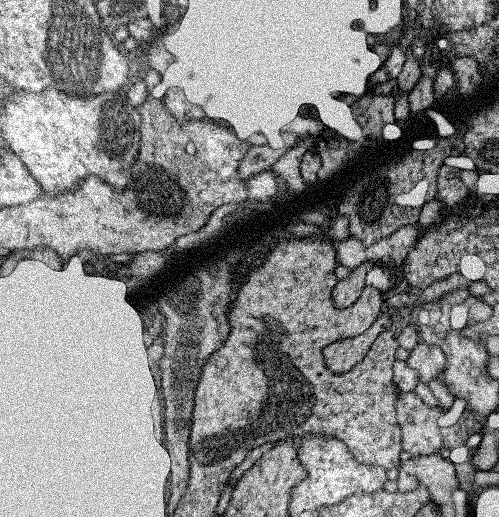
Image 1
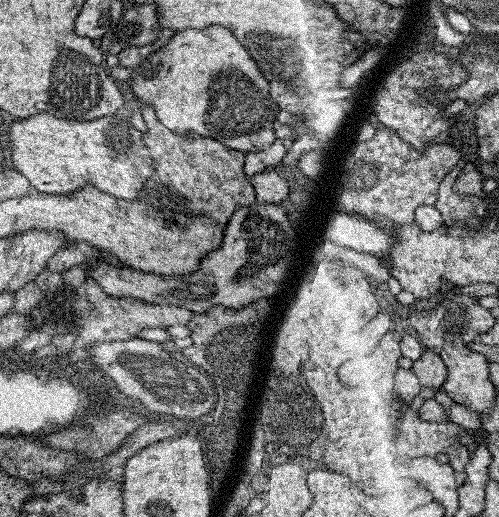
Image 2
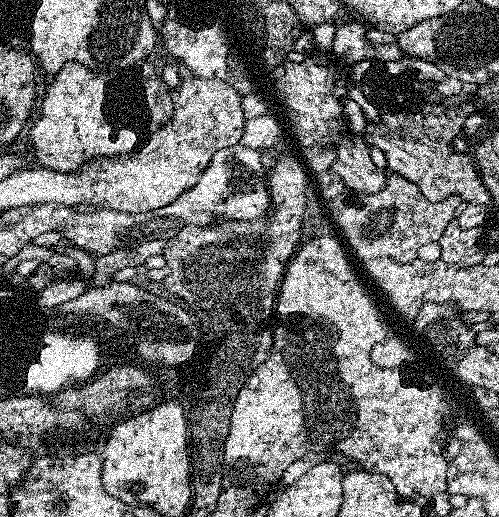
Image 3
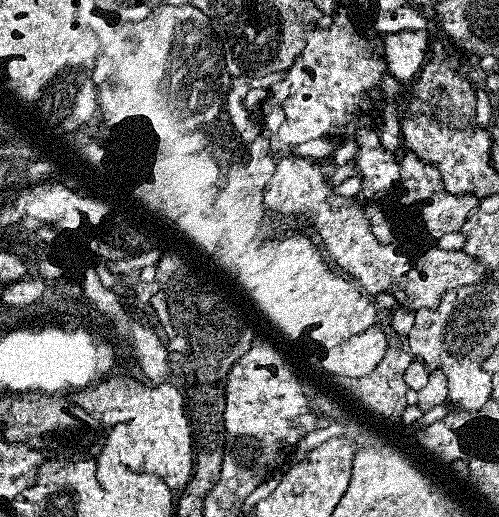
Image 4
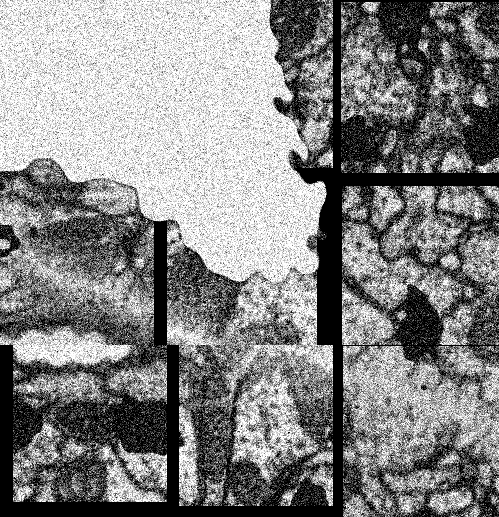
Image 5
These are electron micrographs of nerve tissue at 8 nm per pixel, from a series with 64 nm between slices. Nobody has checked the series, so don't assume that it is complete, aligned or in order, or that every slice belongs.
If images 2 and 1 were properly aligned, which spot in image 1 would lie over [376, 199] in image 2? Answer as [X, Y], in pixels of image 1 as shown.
[390, 214]

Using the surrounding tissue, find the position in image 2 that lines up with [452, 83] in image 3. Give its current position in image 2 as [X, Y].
[476, 33]

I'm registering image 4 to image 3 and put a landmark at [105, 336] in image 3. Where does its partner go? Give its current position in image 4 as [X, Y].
[97, 344]

